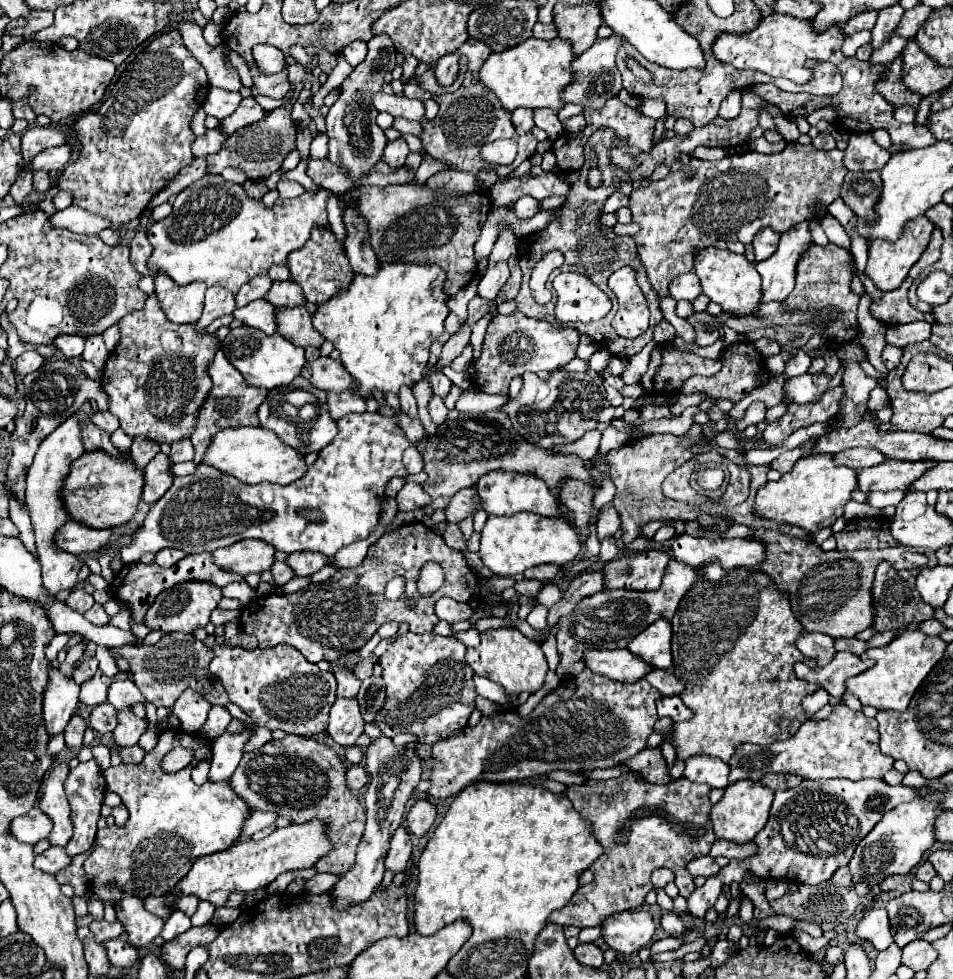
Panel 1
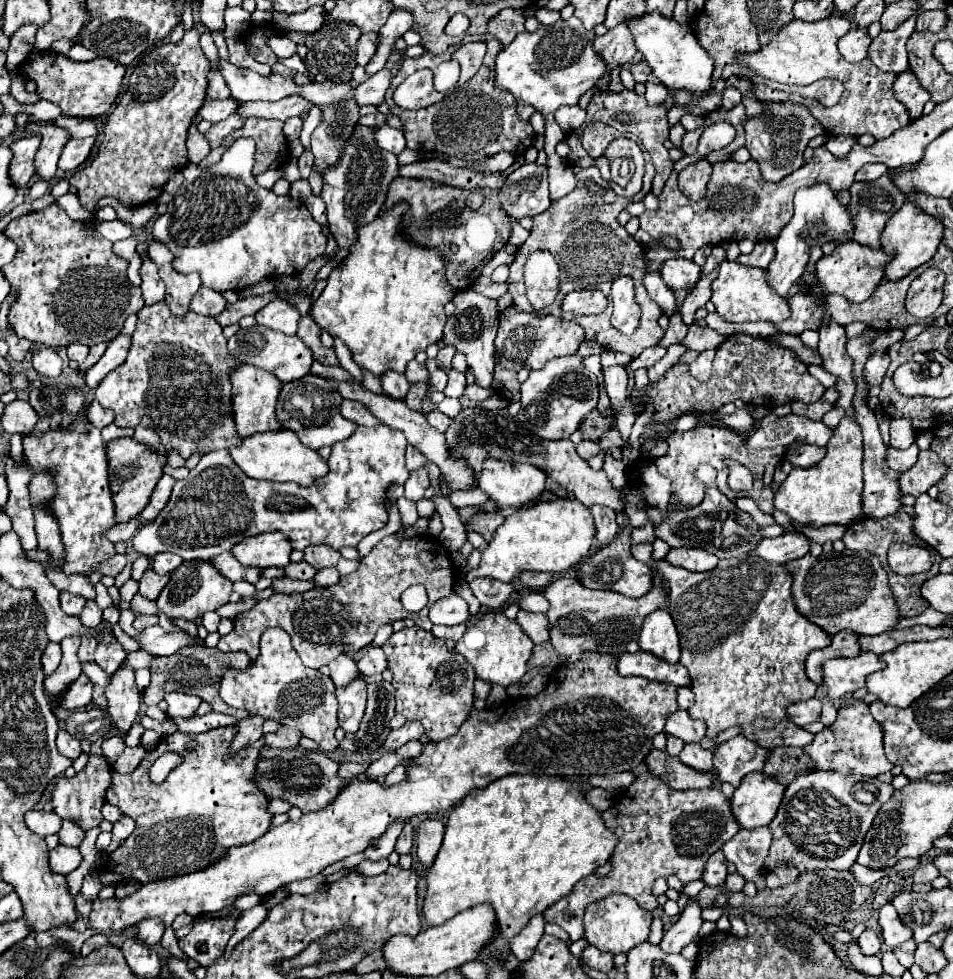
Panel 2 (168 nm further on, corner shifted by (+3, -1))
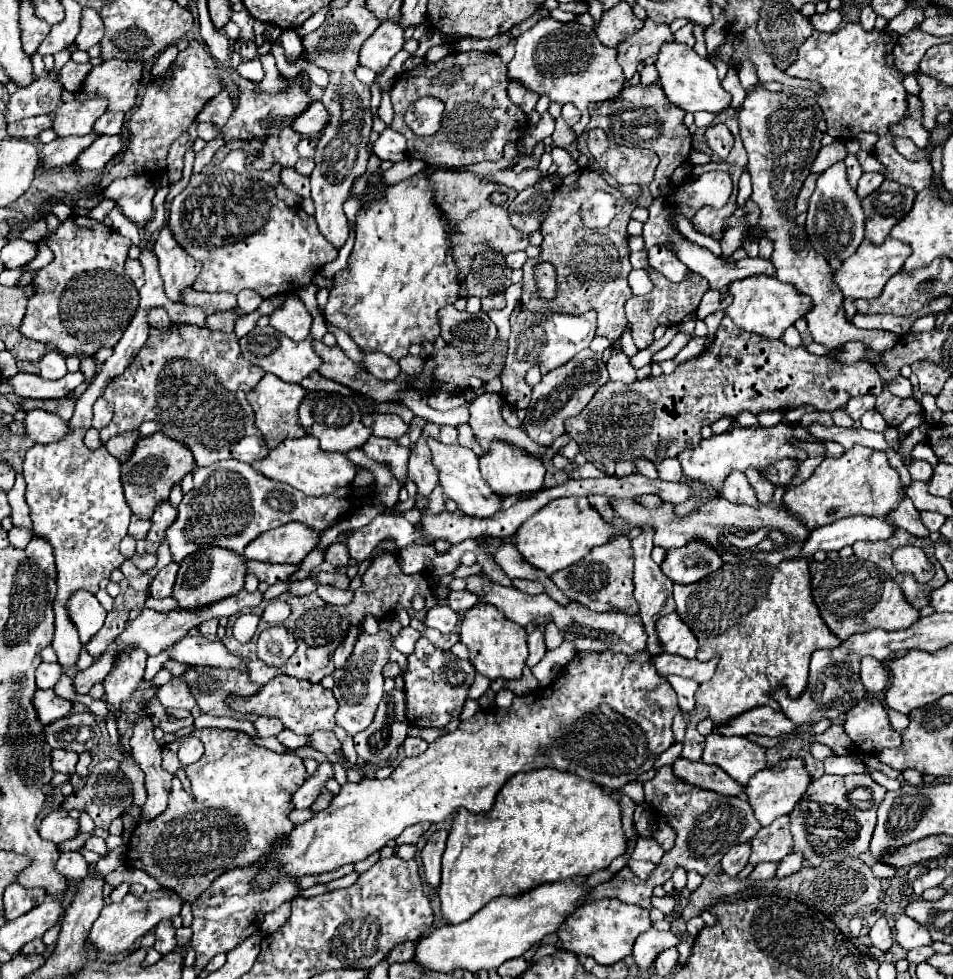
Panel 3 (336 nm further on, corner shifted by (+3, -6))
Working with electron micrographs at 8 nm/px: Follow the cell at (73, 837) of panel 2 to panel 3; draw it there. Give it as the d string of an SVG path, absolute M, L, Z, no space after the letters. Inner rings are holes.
M91 836L91 838L85 842L85 846L83 846L83 848L87 848L87 850L93 850L93 852L97 852L99 856L105 856L105 854L107 854L105 840L103 840L103 838L99 838L99 836Z

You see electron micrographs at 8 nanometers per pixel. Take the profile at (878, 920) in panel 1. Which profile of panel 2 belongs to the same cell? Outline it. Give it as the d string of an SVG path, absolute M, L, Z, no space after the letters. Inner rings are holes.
M887 903L879 909L879 925L883 931L883 943L889 949L893 949L913 937L913 931L907 925L903 925L903 921L899 919L899 915L891 903Z

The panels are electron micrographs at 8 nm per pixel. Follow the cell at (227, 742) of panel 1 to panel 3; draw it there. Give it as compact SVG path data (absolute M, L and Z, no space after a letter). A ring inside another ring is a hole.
M261 716L261 718L255 720L255 730L257 730L259 736L275 736L277 732L283 730L283 724L277 718Z

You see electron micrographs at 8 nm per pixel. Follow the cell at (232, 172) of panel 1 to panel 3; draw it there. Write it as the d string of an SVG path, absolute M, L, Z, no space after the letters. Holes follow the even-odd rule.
M283 168L281 170L281 184L285 184L289 190L293 190L295 194L299 194L301 198L310 197L309 178L301 176L295 168Z

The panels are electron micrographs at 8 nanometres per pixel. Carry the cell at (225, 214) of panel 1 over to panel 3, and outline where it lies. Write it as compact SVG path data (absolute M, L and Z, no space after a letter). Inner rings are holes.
M231 152L221 164L191 174L187 188L169 206L171 234L187 254L203 262L194 290L239 294L251 288L263 298L293 294L309 284L323 264L335 260L337 250L319 234L313 216L287 206L263 180L253 180L243 160L247 152Z

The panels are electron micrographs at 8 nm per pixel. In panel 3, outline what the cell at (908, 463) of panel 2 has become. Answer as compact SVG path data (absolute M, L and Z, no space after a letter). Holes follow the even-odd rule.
M911 460L909 464L909 474L913 480L923 480L923 482L929 482L931 474L933 474L933 466L925 460Z

